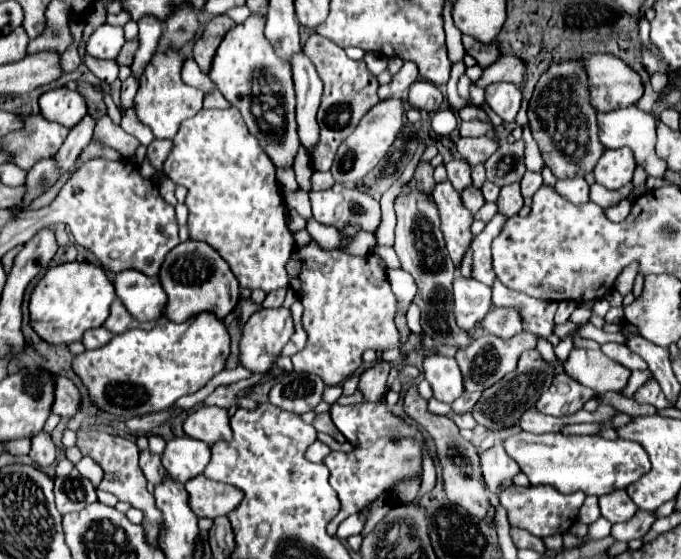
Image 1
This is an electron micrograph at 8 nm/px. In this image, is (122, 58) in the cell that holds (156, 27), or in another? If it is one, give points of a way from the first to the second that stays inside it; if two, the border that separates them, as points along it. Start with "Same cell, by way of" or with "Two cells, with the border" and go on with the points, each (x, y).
Two cells, with the border (130, 66), (134, 61), (135, 51), (138, 49), (139, 46), (139, 41), (137, 39)

